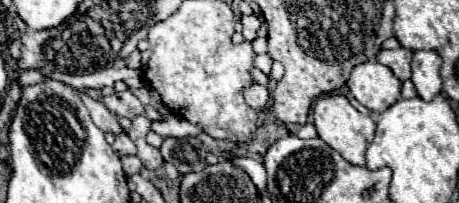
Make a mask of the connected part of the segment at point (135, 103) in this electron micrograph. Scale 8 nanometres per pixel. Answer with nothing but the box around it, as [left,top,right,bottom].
[84,89,144,119]

